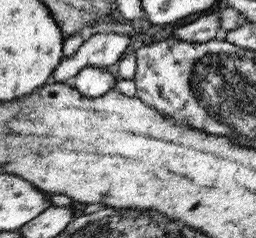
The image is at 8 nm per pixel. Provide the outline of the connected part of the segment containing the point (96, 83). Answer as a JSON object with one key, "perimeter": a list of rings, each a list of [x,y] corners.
{"perimeter":[[[82,68],[72,80],[71,88],[83,96],[95,98],[114,89],[114,77],[105,68]]]}

